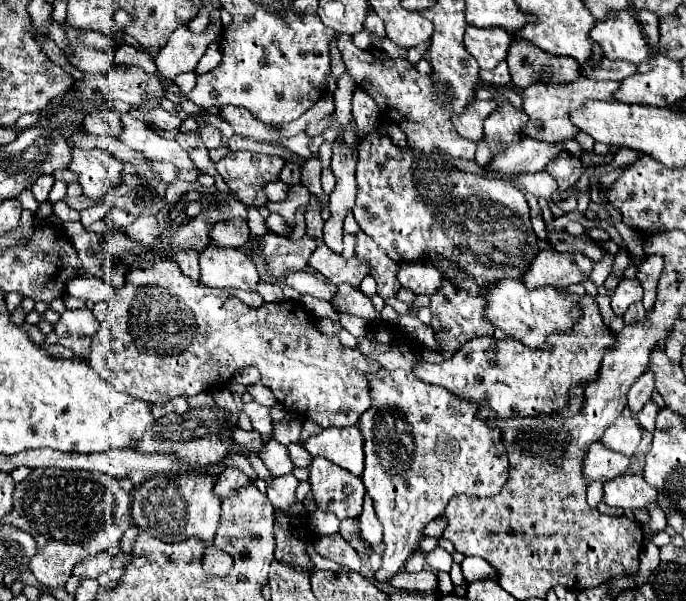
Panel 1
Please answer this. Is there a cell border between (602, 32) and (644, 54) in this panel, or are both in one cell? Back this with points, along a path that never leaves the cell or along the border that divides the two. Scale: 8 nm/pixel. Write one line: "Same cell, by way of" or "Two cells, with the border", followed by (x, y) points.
Same cell, by way of (622, 46)

